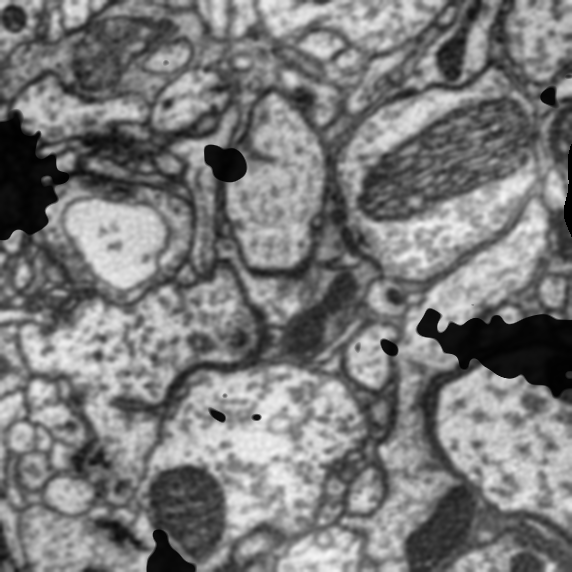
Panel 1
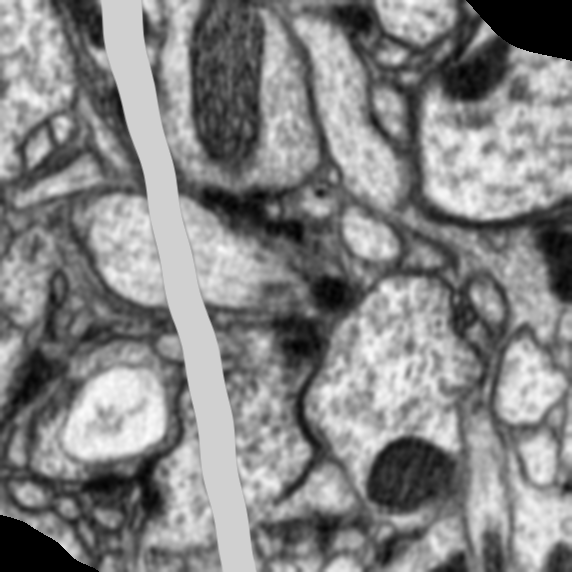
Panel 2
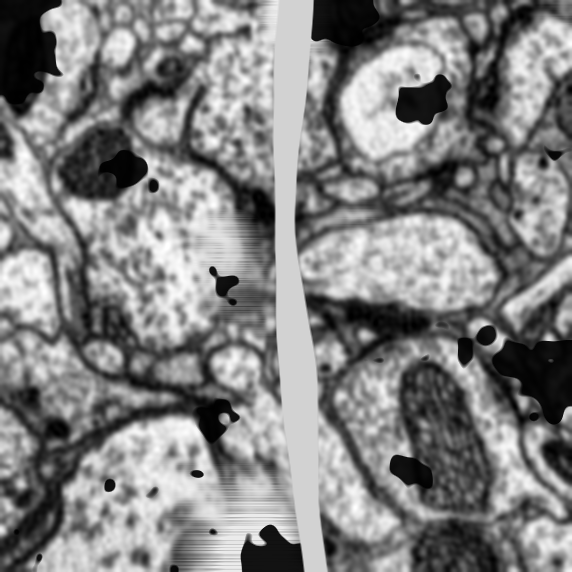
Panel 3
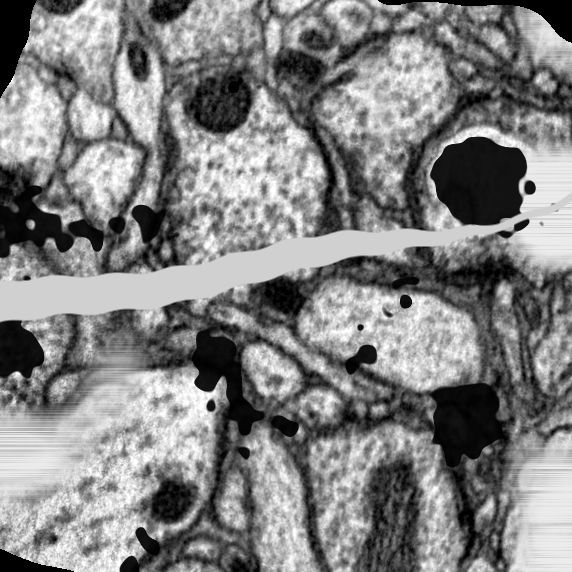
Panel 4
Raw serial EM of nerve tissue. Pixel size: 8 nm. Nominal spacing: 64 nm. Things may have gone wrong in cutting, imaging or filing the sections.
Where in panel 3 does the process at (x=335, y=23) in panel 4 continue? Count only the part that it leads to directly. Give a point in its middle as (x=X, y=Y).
(x=167, y=33)

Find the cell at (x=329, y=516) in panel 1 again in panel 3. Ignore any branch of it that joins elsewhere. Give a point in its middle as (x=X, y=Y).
(x=98, y=317)

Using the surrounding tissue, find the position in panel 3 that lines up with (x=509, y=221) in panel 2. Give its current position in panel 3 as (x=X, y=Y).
(x=108, y=432)

